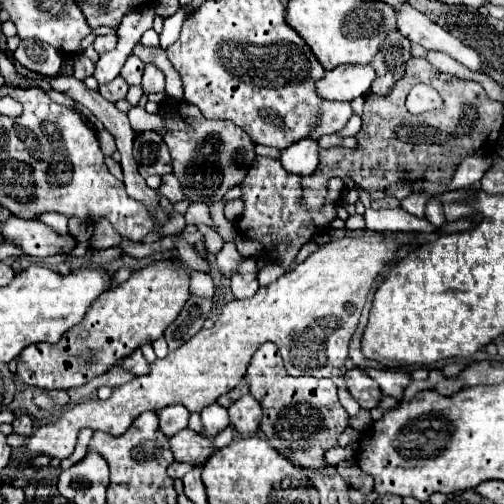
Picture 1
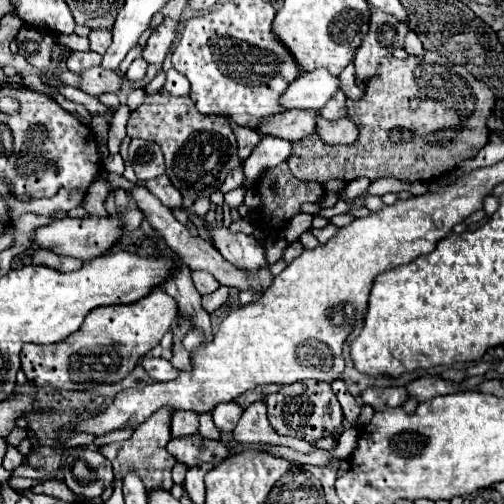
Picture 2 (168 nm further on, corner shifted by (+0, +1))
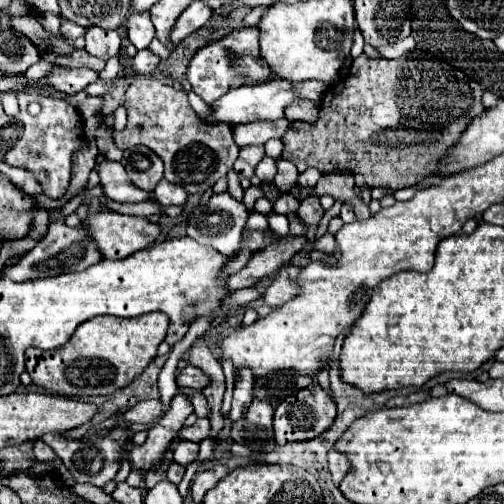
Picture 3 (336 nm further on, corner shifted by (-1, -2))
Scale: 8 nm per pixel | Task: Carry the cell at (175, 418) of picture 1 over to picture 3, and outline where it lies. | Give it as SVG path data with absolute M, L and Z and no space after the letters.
M199 418L197 424L193 424L193 426L189 426L189 428L183 428L183 430L179 432L179 436L181 436L183 440L191 440L191 442L201 442L201 440L205 440L205 438L209 436L209 420L207 420L207 418Z

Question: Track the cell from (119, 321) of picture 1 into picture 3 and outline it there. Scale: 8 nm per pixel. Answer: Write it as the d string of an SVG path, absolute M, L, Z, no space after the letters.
M151 312L137 316L135 320L119 320L117 316L97 316L95 320L87 320L87 324L81 324L71 340L63 344L63 348L57 350L39 350L39 348L29 348L25 352L27 360L27 372L33 380L35 386L43 388L45 392L51 394L61 394L61 396L99 396L99 394L113 394L115 390L127 386L135 376L139 376L147 364L155 358L159 344L165 340L167 334L167 316L163 312Z

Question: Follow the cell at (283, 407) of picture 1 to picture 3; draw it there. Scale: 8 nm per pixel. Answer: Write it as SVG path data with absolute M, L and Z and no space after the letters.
M317 382L311 386L299 390L297 394L285 398L277 408L275 408L275 418L273 418L273 430L275 430L275 442L283 446L285 442L303 442L303 440L313 440L321 432L325 432L331 422L335 420L335 402L329 396L327 390L323 390Z

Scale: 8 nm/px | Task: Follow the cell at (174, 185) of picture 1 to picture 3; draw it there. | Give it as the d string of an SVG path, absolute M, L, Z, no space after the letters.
M165 178L157 184L153 194L155 194L157 202L163 206L183 206L187 202L187 192L183 188L179 188L177 184L167 182Z

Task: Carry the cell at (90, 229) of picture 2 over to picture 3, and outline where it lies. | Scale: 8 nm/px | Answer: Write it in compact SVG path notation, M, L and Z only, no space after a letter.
M97 212L83 222L89 236L101 248L103 258L119 260L151 246L161 234L159 224L139 216L123 216L115 212Z

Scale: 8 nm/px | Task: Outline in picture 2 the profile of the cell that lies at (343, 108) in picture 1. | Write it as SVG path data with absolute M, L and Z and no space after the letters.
M290 109L288 113L280 113L276 117L270 117L270 121L264 121L260 125L260 133L274 135L286 141L300 141L316 133L318 117L320 111L314 109Z

